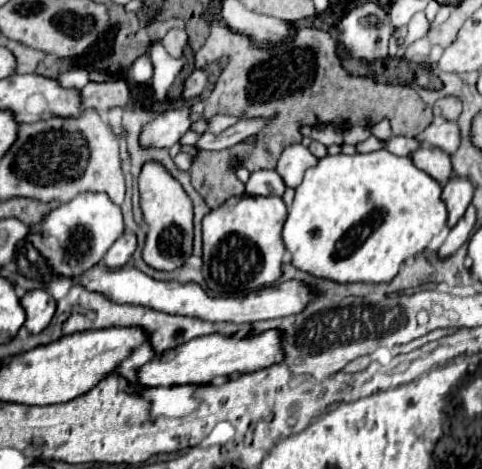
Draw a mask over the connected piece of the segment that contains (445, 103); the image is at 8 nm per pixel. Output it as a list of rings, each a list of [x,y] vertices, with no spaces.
[[[453,96],[437,100],[433,104],[433,114],[435,116],[443,116],[445,120],[457,120],[459,114],[461,114],[461,100],[453,98]]]

